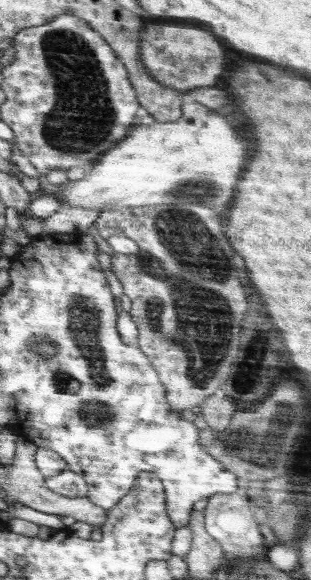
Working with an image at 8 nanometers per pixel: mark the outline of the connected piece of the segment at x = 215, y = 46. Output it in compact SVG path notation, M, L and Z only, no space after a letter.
M171 22L151 26L148 23L139 38L141 62L155 81L171 89L187 92L193 88L215 86L227 68L225 50L217 38L219 37L203 26Z

